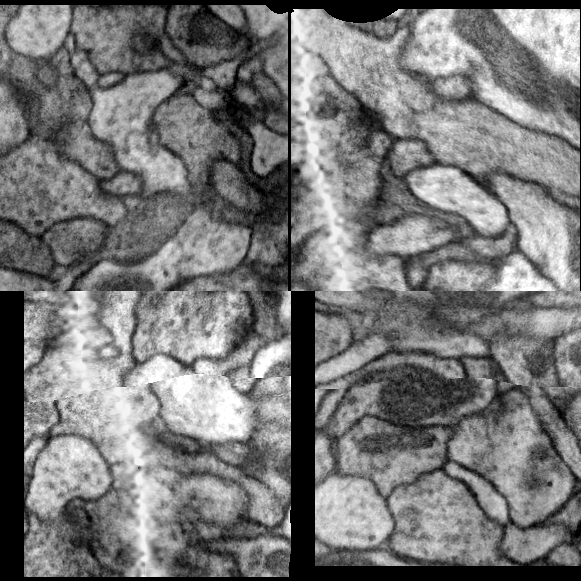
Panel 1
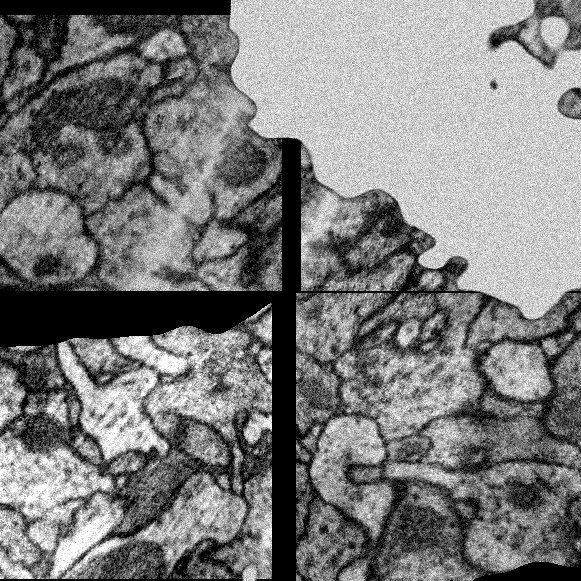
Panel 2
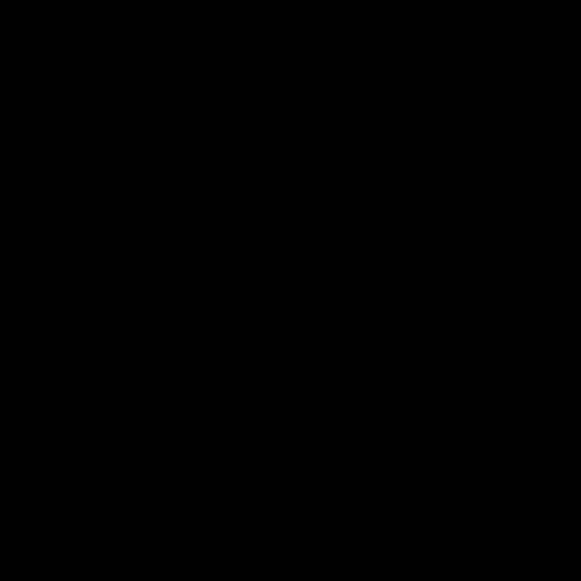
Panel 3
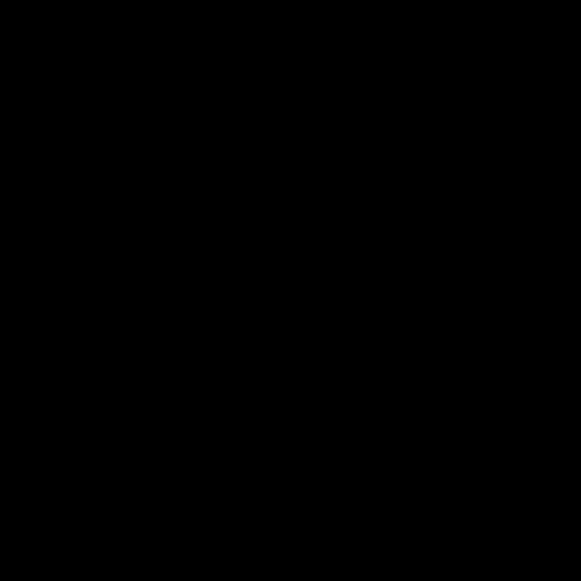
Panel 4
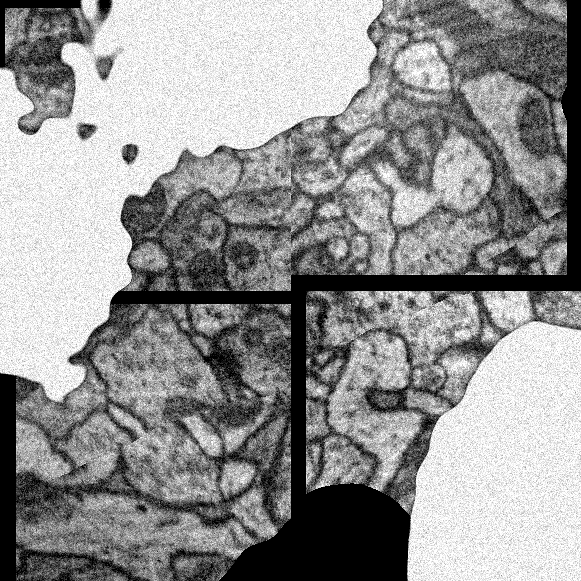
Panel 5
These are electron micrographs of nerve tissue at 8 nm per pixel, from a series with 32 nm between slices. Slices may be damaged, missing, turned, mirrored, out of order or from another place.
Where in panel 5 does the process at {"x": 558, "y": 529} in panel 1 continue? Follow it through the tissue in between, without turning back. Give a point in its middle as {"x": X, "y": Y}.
{"x": 236, "y": 475}

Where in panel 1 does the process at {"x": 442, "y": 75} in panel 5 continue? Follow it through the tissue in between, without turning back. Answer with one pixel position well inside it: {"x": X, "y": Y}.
{"x": 447, "y": 189}

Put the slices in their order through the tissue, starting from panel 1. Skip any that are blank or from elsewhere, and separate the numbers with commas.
1, 2, 5

